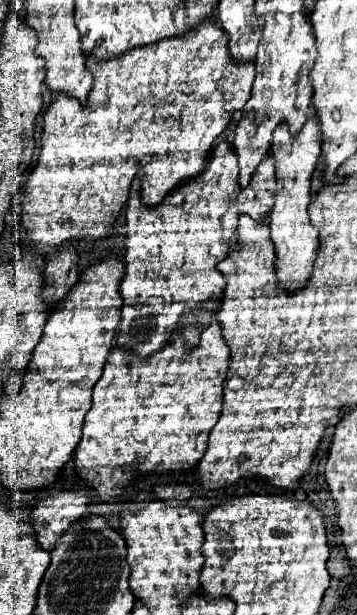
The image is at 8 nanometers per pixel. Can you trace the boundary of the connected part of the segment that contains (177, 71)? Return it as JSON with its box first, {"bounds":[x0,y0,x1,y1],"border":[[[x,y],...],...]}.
{"bounds":[20,19,254,257],"border":[[[214,19],[204,21],[200,27],[196,27],[192,31],[192,35],[184,35],[184,37],[176,37],[176,39],[164,39],[164,41],[152,45],[152,47],[134,49],[134,51],[128,51],[128,53],[124,53],[120,57],[114,57],[114,59],[108,59],[108,61],[100,61],[100,63],[94,61],[94,59],[86,59],[86,69],[94,75],[94,89],[90,93],[88,103],[84,107],[80,107],[78,99],[72,99],[72,97],[66,97],[66,95],[58,95],[52,101],[52,105],[48,107],[48,111],[44,115],[40,159],[38,159],[38,165],[30,171],[30,177],[26,181],[26,197],[24,197],[24,203],[22,203],[20,223],[28,231],[30,245],[34,245],[36,253],[40,253],[44,257],[52,249],[58,249],[60,245],[64,245],[68,241],[78,241],[82,245],[82,251],[90,251],[90,243],[92,241],[110,237],[114,221],[116,221],[120,209],[128,201],[128,191],[130,191],[132,179],[139,172],[143,172],[140,182],[142,204],[148,207],[156,207],[156,203],[160,203],[160,199],[164,195],[168,195],[168,191],[172,191],[172,187],[180,187],[180,183],[184,183],[184,179],[192,179],[192,175],[198,175],[200,171],[204,171],[204,167],[208,163],[206,159],[212,153],[218,135],[226,129],[226,125],[230,123],[232,115],[236,111],[244,109],[244,103],[248,101],[248,95],[250,95],[252,83],[254,83],[254,63],[238,63],[238,61],[232,59],[232,55],[228,55],[226,33],[214,25]]]}

